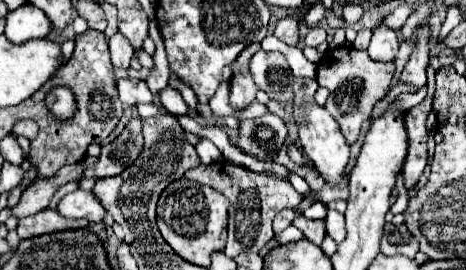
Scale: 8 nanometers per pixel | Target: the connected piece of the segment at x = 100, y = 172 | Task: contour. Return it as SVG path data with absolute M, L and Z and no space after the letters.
M143 118L129 120L119 138L105 146L105 154L99 156L99 162L85 170L85 178L107 178L121 174L131 166L143 150Z

